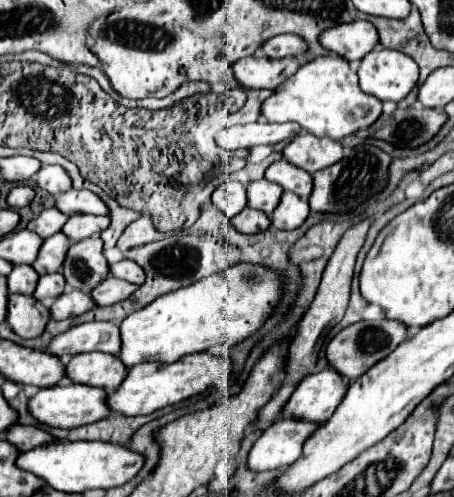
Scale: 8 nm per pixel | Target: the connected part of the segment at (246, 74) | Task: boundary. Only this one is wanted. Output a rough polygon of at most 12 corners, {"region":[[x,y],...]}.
{"region":[[245,57],[233,63],[245,89],[277,89],[297,71],[295,57]]}

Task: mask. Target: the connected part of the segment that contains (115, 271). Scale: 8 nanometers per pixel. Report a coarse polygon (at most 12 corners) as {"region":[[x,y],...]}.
{"region":[[135,261],[109,265],[113,277],[141,285],[143,269]]}

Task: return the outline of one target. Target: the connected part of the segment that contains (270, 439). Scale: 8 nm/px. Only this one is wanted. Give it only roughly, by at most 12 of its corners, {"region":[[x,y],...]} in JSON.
{"region":[[279,419],[253,443],[249,471],[291,465],[315,423]]}

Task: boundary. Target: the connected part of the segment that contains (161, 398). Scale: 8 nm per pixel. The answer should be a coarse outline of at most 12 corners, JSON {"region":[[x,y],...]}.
{"region":[[191,353],[139,363],[107,407],[149,415],[229,381],[229,363]]}

